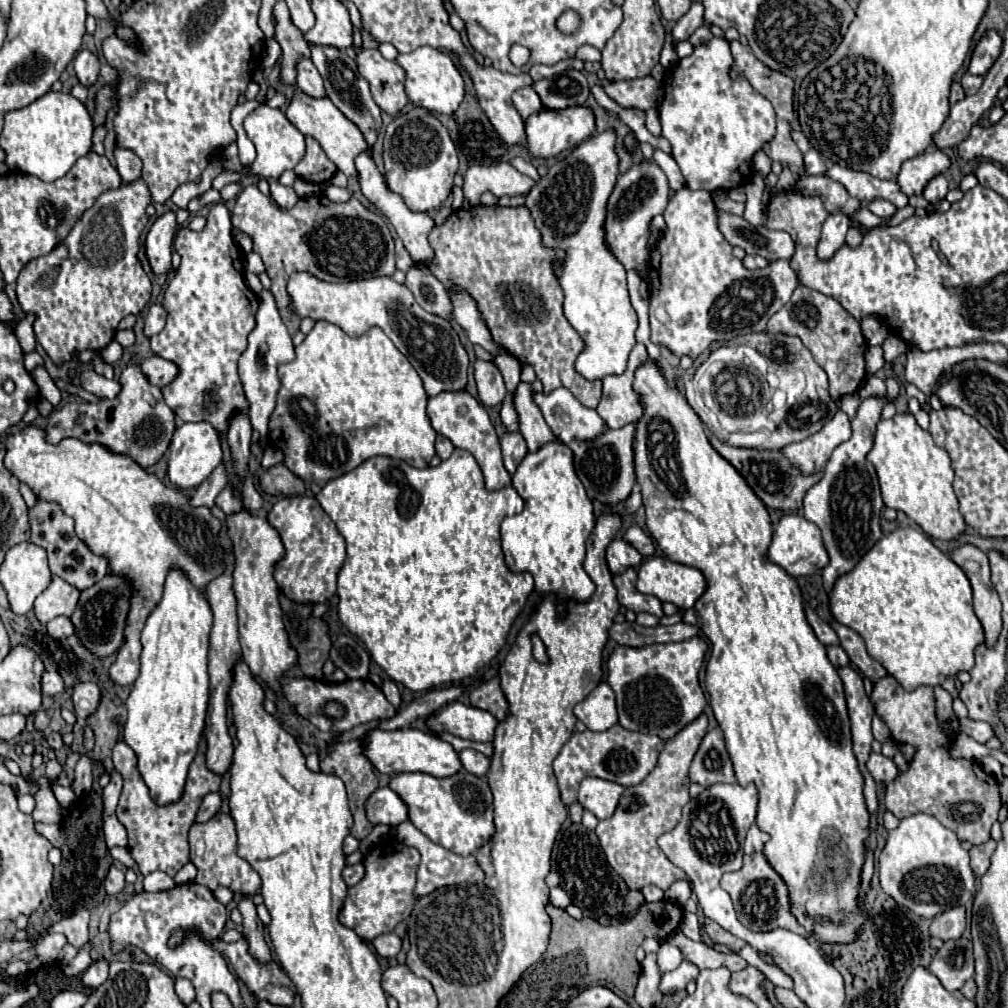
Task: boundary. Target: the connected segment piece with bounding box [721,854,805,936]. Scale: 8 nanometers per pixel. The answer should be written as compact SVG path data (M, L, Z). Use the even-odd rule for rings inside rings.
M751 854L743 858L743 868L737 872L727 872L721 878L721 888L729 892L737 918L743 926L747 926L753 932L769 932L775 928L785 928L797 934L805 936L805 928L793 918L791 914L791 902L789 902L789 890L783 882L783 878L771 868L767 858L763 854Z

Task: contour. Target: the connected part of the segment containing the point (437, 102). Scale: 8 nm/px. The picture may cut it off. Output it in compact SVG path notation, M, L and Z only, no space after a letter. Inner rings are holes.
M421 46L409 54L399 54L397 64L405 70L405 94L415 106L429 110L431 114L453 114L457 110L465 94L465 84L453 60L445 52Z

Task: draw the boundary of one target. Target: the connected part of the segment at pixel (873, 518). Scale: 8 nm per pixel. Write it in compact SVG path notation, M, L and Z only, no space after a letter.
M889 378L885 398L867 398L861 402L857 416L851 422L853 436L849 438L849 442L843 442L833 450L823 470L823 478L805 494L803 516L819 526L825 548L829 552L829 564L823 568L823 586L827 592L833 588L835 580L845 572L851 572L855 564L861 560L861 556L881 538L879 516L883 500L875 468L865 456L873 446L873 430L881 420L881 408L893 398L897 398L897 394L899 384L897 380Z

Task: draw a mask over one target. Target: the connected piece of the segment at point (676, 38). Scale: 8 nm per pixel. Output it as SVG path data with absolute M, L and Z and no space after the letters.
M699 2L691 4L691 10L675 24L675 28L671 30L671 42L683 42L689 40L689 36L703 24L703 6Z

